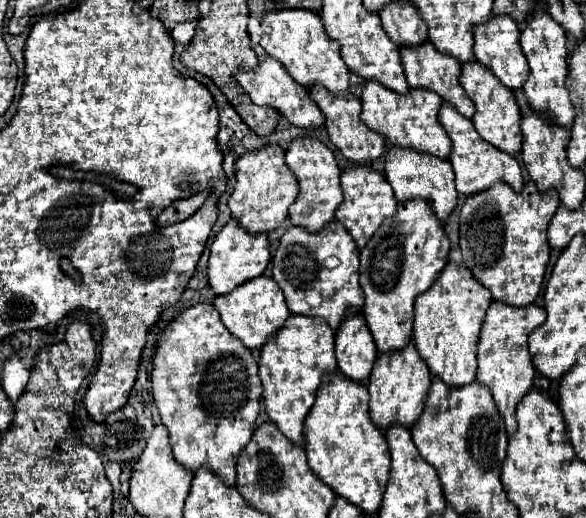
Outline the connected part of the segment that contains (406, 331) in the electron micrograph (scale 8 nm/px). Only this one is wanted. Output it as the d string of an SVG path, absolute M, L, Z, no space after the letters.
M426 200L398 204L394 216L382 222L372 240L360 250L360 286L364 290L364 318L374 336L378 352L400 350L412 338L414 300L424 294L448 264L450 240L444 224L436 220Z

